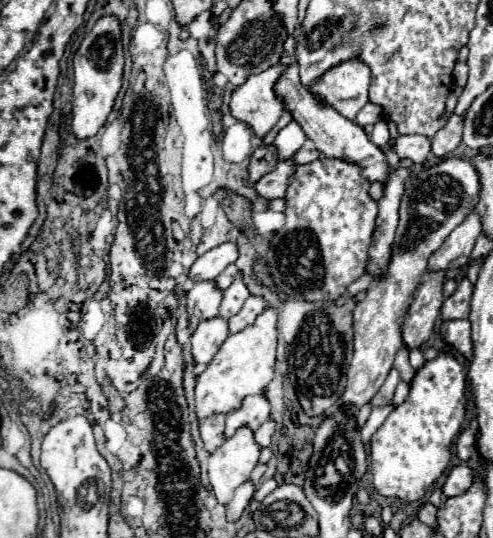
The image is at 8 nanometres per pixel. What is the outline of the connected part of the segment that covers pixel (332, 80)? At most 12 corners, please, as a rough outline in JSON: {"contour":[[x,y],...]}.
{"contour":[[359,60],[311,86],[345,118],[369,102],[371,72]]}

